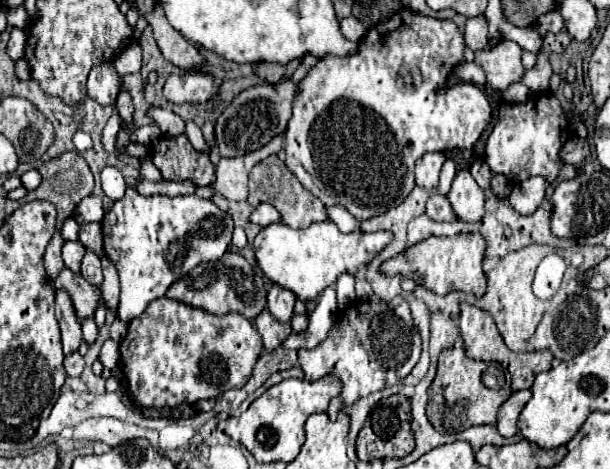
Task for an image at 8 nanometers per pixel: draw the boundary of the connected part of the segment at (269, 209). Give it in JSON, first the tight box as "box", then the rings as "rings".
{"box":[250,203,280,227],"rings":[[[262,203],[262,205],[256,207],[256,211],[252,213],[250,221],[256,223],[256,225],[260,225],[260,227],[266,227],[266,225],[270,225],[270,223],[278,223],[278,221],[280,221],[280,213],[278,213],[276,207],[272,207],[272,205],[268,205],[268,203]]]}

